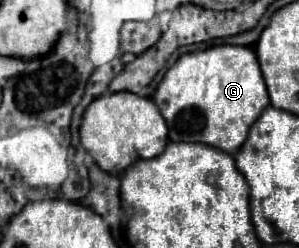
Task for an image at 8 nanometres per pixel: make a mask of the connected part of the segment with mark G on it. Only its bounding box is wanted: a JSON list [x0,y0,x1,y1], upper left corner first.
[154,44,270,154]

